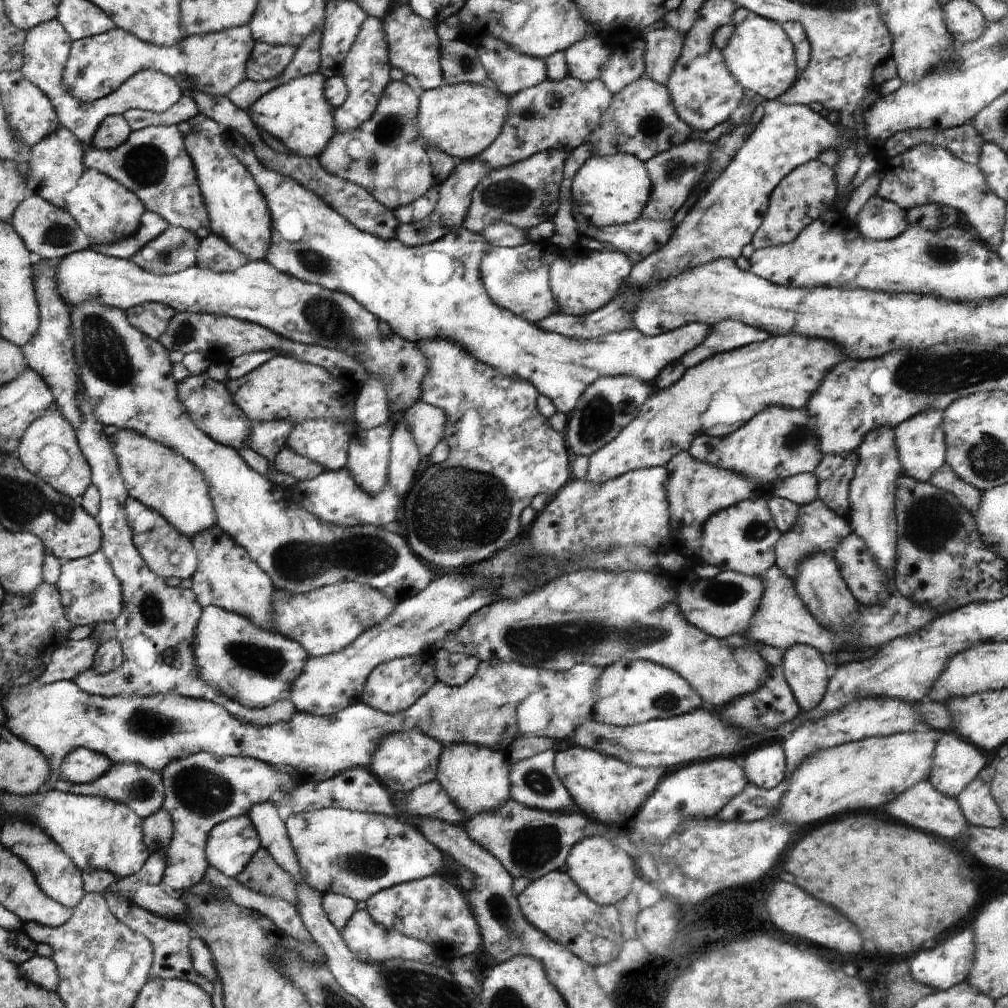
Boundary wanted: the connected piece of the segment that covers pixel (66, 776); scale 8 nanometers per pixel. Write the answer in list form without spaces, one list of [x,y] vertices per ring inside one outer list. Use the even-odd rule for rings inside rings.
[[[87,747],[74,750],[61,767],[61,780],[72,783],[92,783],[103,778],[114,766],[104,754]]]

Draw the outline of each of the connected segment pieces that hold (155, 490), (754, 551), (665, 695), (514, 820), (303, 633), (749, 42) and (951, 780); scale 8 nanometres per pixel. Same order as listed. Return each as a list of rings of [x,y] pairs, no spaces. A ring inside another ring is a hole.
[[[122,429],[112,436],[112,440],[115,440],[115,454],[118,455],[131,497],[159,511],[178,530],[192,538],[219,525],[215,500],[211,496],[211,483],[195,463],[171,447],[134,430]]]
[[[767,498],[743,501],[708,518],[702,531],[703,544],[698,555],[720,571],[737,571],[762,577],[776,565],[775,546],[781,536],[782,532],[768,508]]]
[[[621,659],[604,668],[599,679],[599,697],[595,701],[594,720],[624,728],[655,719],[684,715],[704,706],[702,696],[670,667],[662,667],[649,661]]]
[[[513,799],[504,803],[498,810],[476,814],[464,824],[471,840],[498,859],[513,879],[525,877],[530,881],[536,881],[546,874],[561,870],[571,850],[587,835],[588,826],[588,819],[576,805],[573,805],[568,812],[561,813],[526,807]]]
[[[341,581],[288,597],[286,592],[277,589],[274,592],[274,610],[271,612],[274,612],[273,624],[280,635],[300,643],[309,656],[322,657],[341,652],[352,645],[366,630],[386,620],[394,612],[395,606],[396,602],[382,591],[363,583]]]
[[[757,15],[752,20],[744,20],[740,25],[734,26],[735,32],[728,42],[728,47],[724,48],[723,54],[726,56],[727,66],[731,74],[735,76],[743,90],[754,95],[762,96],[766,99],[780,99],[799,79],[798,60],[795,56],[795,46],[790,40],[790,36],[783,30],[780,24]]]
[[[949,731],[943,736],[936,746],[932,774],[927,781],[942,794],[956,798],[982,772],[986,758],[972,744],[956,736],[956,732]]]

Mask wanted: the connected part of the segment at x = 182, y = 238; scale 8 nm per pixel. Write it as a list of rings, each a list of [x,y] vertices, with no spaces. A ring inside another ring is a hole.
[[[172,225],[132,260],[156,275],[172,275],[199,265],[202,245],[203,240],[194,232]]]

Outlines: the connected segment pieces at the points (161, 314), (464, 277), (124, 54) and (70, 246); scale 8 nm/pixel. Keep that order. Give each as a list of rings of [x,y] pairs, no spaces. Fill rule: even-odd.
[[[150,302],[127,312],[131,322],[140,331],[159,340],[169,328],[178,311],[163,303]]]
[[[244,138],[244,148],[234,148],[234,155],[244,164],[244,167],[248,166],[248,170],[252,170],[252,174],[256,174],[256,181],[260,182],[260,192],[264,196],[268,211],[271,217],[271,242],[270,250],[265,258],[266,263],[270,263],[276,270],[282,271],[283,274],[294,276],[296,279],[306,283],[313,283],[322,287],[326,287],[332,291],[339,291],[352,296],[356,302],[366,307],[377,320],[386,321],[390,325],[390,329],[394,335],[399,335],[402,339],[406,339],[409,342],[416,344],[418,341],[426,341],[429,339],[449,339],[456,342],[460,347],[463,347],[470,355],[474,355],[474,358],[479,362],[487,363],[489,366],[495,367],[497,370],[503,372],[503,374],[520,378],[521,380],[530,382],[540,395],[546,396],[554,405],[555,410],[559,413],[568,415],[575,409],[580,402],[580,398],[584,394],[588,386],[592,386],[596,380],[600,377],[608,377],[612,375],[629,375],[638,378],[641,382],[653,383],[659,374],[667,369],[669,365],[682,361],[682,359],[691,353],[696,346],[703,345],[707,341],[708,334],[710,333],[710,326],[705,323],[692,322],[688,325],[682,326],[680,329],[674,331],[668,331],[661,333],[660,335],[644,335],[642,331],[638,331],[635,328],[623,329],[622,331],[613,331],[606,334],[604,337],[587,339],[565,338],[562,335],[552,333],[550,331],[544,331],[540,327],[536,327],[534,323],[527,322],[526,319],[519,318],[518,315],[512,314],[511,311],[505,310],[503,307],[496,307],[492,299],[488,296],[482,282],[480,264],[491,244],[488,244],[480,233],[474,233],[465,230],[463,227],[459,227],[457,230],[450,232],[447,236],[440,238],[440,240],[432,242],[428,245],[418,247],[406,247],[402,242],[397,239],[382,239],[380,236],[372,235],[367,232],[362,232],[358,228],[352,226],[350,222],[347,222],[342,215],[339,214],[330,204],[326,203],[322,198],[319,198],[314,192],[307,190],[306,187],[299,184],[293,177],[284,175],[279,171],[273,170],[268,167],[263,160],[260,160],[255,154],[250,142]]]
[[[247,25],[232,27],[221,32],[206,35],[190,35],[186,41],[178,43],[175,46],[156,45],[137,38],[134,34],[117,27],[108,33],[75,42],[75,46],[71,51],[70,61],[67,65],[65,82],[67,90],[75,98],[92,103],[116,93],[124,86],[126,81],[130,81],[142,70],[153,69],[171,75],[186,93],[199,91],[210,95],[227,97],[233,89],[236,89],[240,84],[245,82],[246,62],[250,59],[255,42],[254,36],[251,34],[251,28]]]
[[[32,193],[19,207],[12,225],[27,244],[36,259],[62,262],[77,251],[92,248],[91,239],[85,234],[80,224],[62,208],[47,202],[42,196]]]

